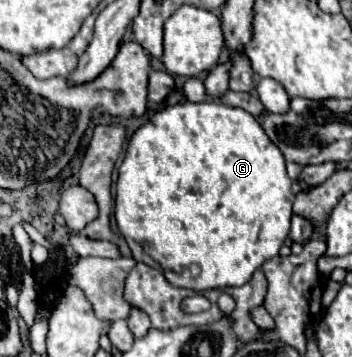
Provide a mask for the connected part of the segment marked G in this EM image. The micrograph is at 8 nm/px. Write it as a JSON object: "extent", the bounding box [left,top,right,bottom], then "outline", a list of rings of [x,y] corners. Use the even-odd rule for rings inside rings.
{"extent":[114,100,292,292],"outline":[[[208,100],[208,102],[180,102],[174,106],[166,106],[160,112],[154,112],[146,124],[142,124],[130,138],[126,146],[124,160],[118,168],[118,182],[116,182],[116,206],[114,206],[114,216],[116,224],[120,228],[120,234],[126,238],[132,256],[136,262],[144,262],[148,266],[156,266],[162,270],[176,286],[192,289],[196,292],[212,290],[212,288],[226,288],[226,286],[242,286],[248,282],[248,278],[258,270],[266,260],[278,256],[280,246],[284,244],[288,232],[290,232],[290,218],[292,218],[292,180],[286,174],[286,164],[284,156],[278,150],[278,146],[266,136],[264,128],[260,122],[250,116],[242,108],[226,106],[218,100]]]}

